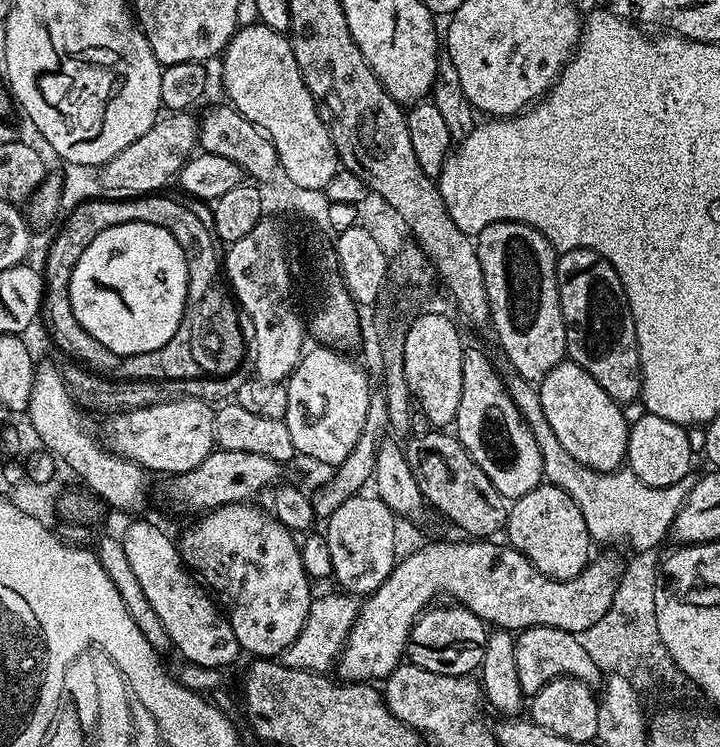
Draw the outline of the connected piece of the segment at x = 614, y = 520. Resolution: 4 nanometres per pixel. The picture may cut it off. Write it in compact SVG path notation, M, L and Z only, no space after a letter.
M505 363L503 367L502 379L508 396L520 411L530 434L534 434L534 442L538 442L544 480L564 488L566 494L578 502L578 510L582 510L582 519L586 521L586 530L593 541L597 545L629 544L633 548L631 551L636 554L659 549L659 544L669 539L674 518L684 505L680 496L636 496L636 484L604 484L604 472L600 472L600 480L596 480L596 476L588 476L588 468L582 466L578 458L573 458L562 442L558 442L554 426L550 426L546 413L542 411L539 387L533 381L524 380L512 364Z

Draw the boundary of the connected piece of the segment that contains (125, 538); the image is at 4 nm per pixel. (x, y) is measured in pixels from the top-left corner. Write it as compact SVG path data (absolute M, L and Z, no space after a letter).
M140 520L122 533L122 541L127 561L130 562L147 601L154 606L162 626L166 628L166 634L172 640L172 648L180 651L187 663L224 670L227 669L227 664L234 663L242 656L240 643L238 638L234 638L234 630L227 615L186 567L173 537L171 540L158 525Z

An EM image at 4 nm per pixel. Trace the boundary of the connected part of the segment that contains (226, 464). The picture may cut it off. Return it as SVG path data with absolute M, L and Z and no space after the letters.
M216 448L206 458L202 458L202 462L198 462L198 466L194 466L194 470L175 473L169 479L172 481L168 484L168 496L180 508L211 510L221 508L227 504L243 504L256 498L252 496L266 491L268 487L271 489L273 486L279 485L282 480L280 472L282 472L282 466L274 458L262 458L262 454L246 454L246 450Z

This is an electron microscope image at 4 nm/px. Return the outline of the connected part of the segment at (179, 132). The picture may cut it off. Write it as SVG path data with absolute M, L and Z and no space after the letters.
M191 111L173 112L157 119L142 138L130 142L126 150L114 154L107 164L99 169L105 197L109 201L130 200L134 196L159 193L168 183L175 181L180 167L191 160L198 148L198 120Z

